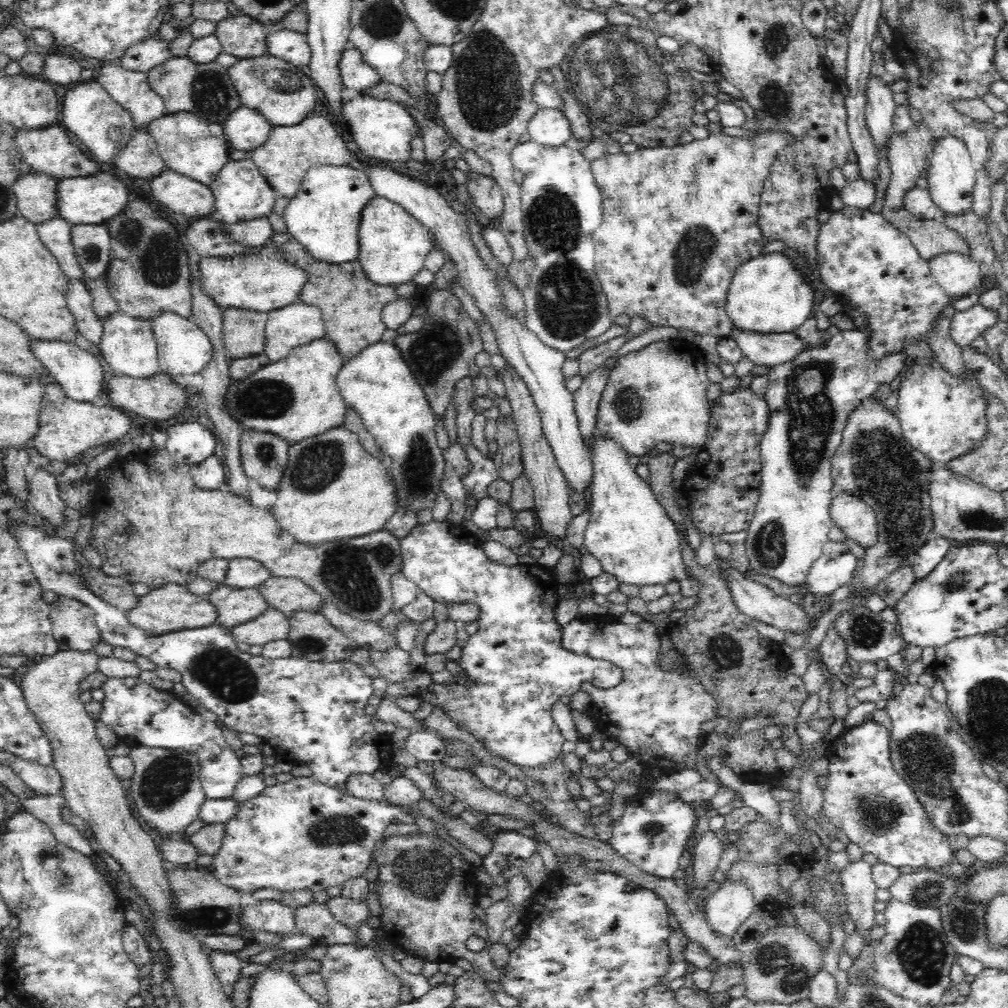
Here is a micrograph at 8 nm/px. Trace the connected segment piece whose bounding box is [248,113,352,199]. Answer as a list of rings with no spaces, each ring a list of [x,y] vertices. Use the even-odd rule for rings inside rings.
[[[314,113],[294,126],[273,126],[268,140],[250,152],[248,157],[255,162],[278,197],[291,199],[298,192],[308,169],[322,165],[346,166],[350,164],[352,152],[348,150],[332,122]]]

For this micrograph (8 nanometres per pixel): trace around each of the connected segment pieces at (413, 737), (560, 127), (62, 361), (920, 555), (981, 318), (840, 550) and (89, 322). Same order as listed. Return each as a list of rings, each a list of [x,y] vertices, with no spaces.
[[[412,732],[406,740],[405,749],[418,762],[434,763],[446,756],[444,740],[434,732]]]
[[[538,109],[529,120],[527,132],[539,145],[562,146],[572,135],[571,126],[560,109]]]
[[[40,339],[30,342],[32,357],[38,360],[45,368],[46,374],[51,374],[55,379],[55,384],[62,388],[68,398],[76,402],[94,402],[102,395],[104,386],[104,368],[94,354],[80,350],[73,342],[46,341]]]
[[[934,536],[928,540],[912,557],[909,558],[909,565],[915,572],[915,578],[921,580],[928,576],[936,568],[937,564],[944,560],[945,554],[949,552],[950,540],[944,537]]]
[[[978,301],[972,308],[955,312],[950,319],[952,341],[960,348],[966,347],[998,320],[996,309],[988,309]]]
[[[828,541],[822,554],[813,562],[807,576],[807,588],[813,597],[828,597],[840,586],[849,584],[858,558],[850,552],[845,541]]]
[[[70,279],[67,284],[66,302],[70,313],[74,315],[77,331],[96,346],[103,336],[103,322],[98,319],[92,295],[86,289],[85,281]]]

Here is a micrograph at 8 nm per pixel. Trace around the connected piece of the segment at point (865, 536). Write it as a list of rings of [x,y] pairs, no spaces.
[[[835,491],[830,500],[830,516],[833,522],[846,534],[846,539],[854,540],[864,548],[875,543],[878,535],[878,519],[874,509],[861,498],[846,491]]]

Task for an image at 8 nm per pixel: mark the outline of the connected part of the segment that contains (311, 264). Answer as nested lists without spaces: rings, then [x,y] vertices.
[[[274,234],[270,246],[284,255],[288,265],[298,266],[308,275],[308,280],[299,292],[300,302],[320,309],[324,324],[328,329],[325,337],[334,345],[336,353],[344,360],[357,357],[368,346],[382,341],[386,325],[382,320],[382,310],[386,304],[398,299],[396,287],[374,284],[363,273],[358,259],[342,265],[328,265],[316,261],[291,235]]]

